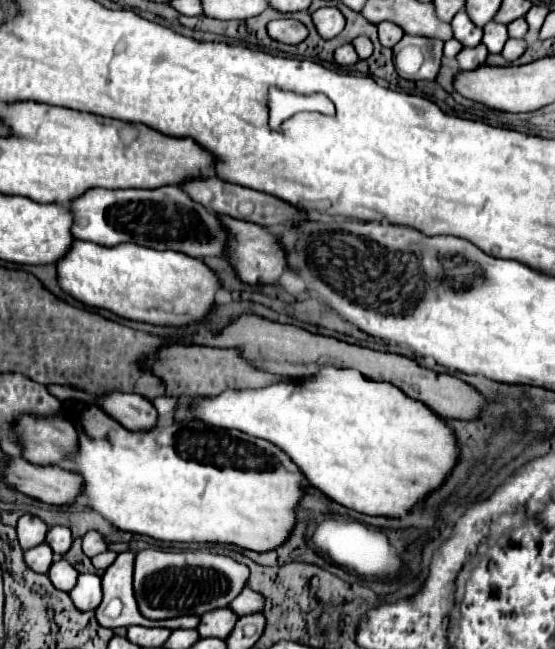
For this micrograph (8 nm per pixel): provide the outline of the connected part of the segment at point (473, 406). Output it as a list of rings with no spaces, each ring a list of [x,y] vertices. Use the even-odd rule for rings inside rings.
[[[254,314],[236,318],[224,332],[220,332],[216,336],[198,334],[198,336],[194,336],[194,344],[206,344],[206,346],[214,346],[214,348],[240,348],[242,356],[246,356],[252,362],[252,366],[262,368],[262,370],[270,370],[272,374],[294,376],[294,378],[312,376],[326,366],[354,368],[370,380],[392,382],[404,394],[408,394],[410,398],[422,400],[424,404],[428,404],[432,410],[436,410],[444,418],[476,420],[480,416],[480,412],[488,406],[488,400],[474,386],[458,380],[452,374],[446,374],[446,372],[438,374],[434,370],[422,368],[412,358],[390,354],[390,352],[376,352],[370,348],[340,342],[336,338],[310,334],[302,328],[270,322],[270,320],[254,316]]]

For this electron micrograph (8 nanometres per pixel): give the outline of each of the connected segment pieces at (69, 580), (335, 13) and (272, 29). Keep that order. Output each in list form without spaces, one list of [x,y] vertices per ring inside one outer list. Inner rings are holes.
[[[58,558],[50,570],[48,570],[48,576],[52,580],[52,584],[62,590],[62,592],[70,592],[74,586],[76,586],[76,578],[78,578],[78,572],[72,568],[70,562],[66,562],[64,558]]]
[[[318,8],[312,14],[312,22],[314,22],[318,34],[326,40],[338,36],[346,24],[346,20],[338,8]]]
[[[282,18],[282,20],[272,20],[268,24],[268,36],[276,42],[284,44],[300,44],[306,36],[308,30],[302,22],[292,20],[292,18]]]

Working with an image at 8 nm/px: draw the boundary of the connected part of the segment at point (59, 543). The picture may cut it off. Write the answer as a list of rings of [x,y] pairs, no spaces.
[[[52,526],[46,534],[46,544],[54,550],[56,556],[64,556],[70,550],[72,542],[74,542],[72,532],[66,526]]]

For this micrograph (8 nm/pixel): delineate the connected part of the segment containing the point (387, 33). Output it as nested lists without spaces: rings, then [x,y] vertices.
[[[380,22],[378,24],[378,40],[382,46],[392,48],[402,40],[402,36],[404,36],[404,32],[400,26],[396,26],[392,22]]]

